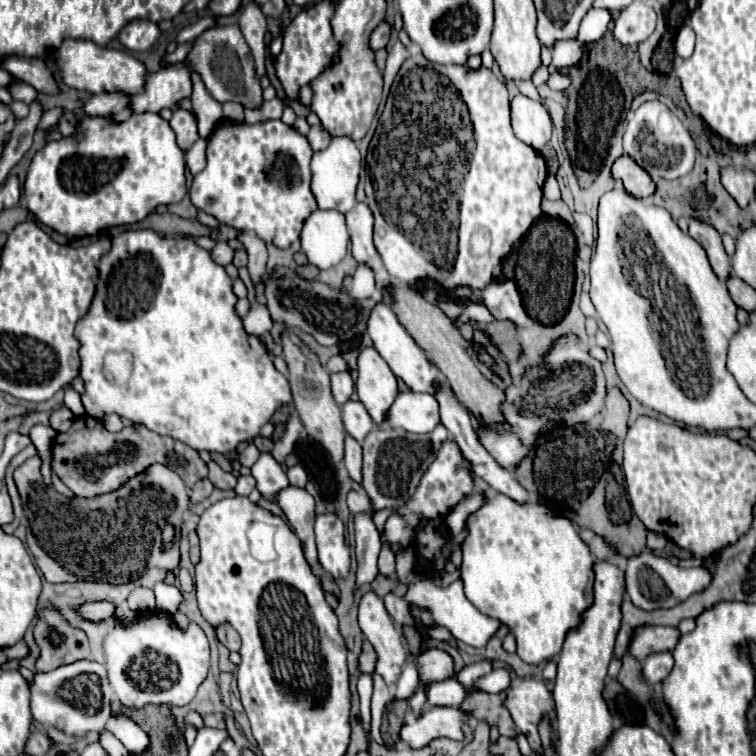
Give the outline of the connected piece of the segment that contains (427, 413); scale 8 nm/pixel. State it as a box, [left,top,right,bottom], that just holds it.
[378,391,440,433]

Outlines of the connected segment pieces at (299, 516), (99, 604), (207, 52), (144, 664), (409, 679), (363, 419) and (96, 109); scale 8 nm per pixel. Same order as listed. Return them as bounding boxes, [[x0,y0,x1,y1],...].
[[274,485,338,595],[82,601,116,621],[184,25,262,107],[104,611,210,709],[394,661,418,699],[342,401,374,443],[84,93,130,115]]

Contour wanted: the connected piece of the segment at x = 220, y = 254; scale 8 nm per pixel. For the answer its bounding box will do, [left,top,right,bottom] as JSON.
[212,241,234,267]

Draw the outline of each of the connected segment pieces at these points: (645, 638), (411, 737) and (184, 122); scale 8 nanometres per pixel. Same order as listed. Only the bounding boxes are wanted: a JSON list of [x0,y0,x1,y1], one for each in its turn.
[[628,625,680,661],[400,707,468,749],[170,109,198,151]]

